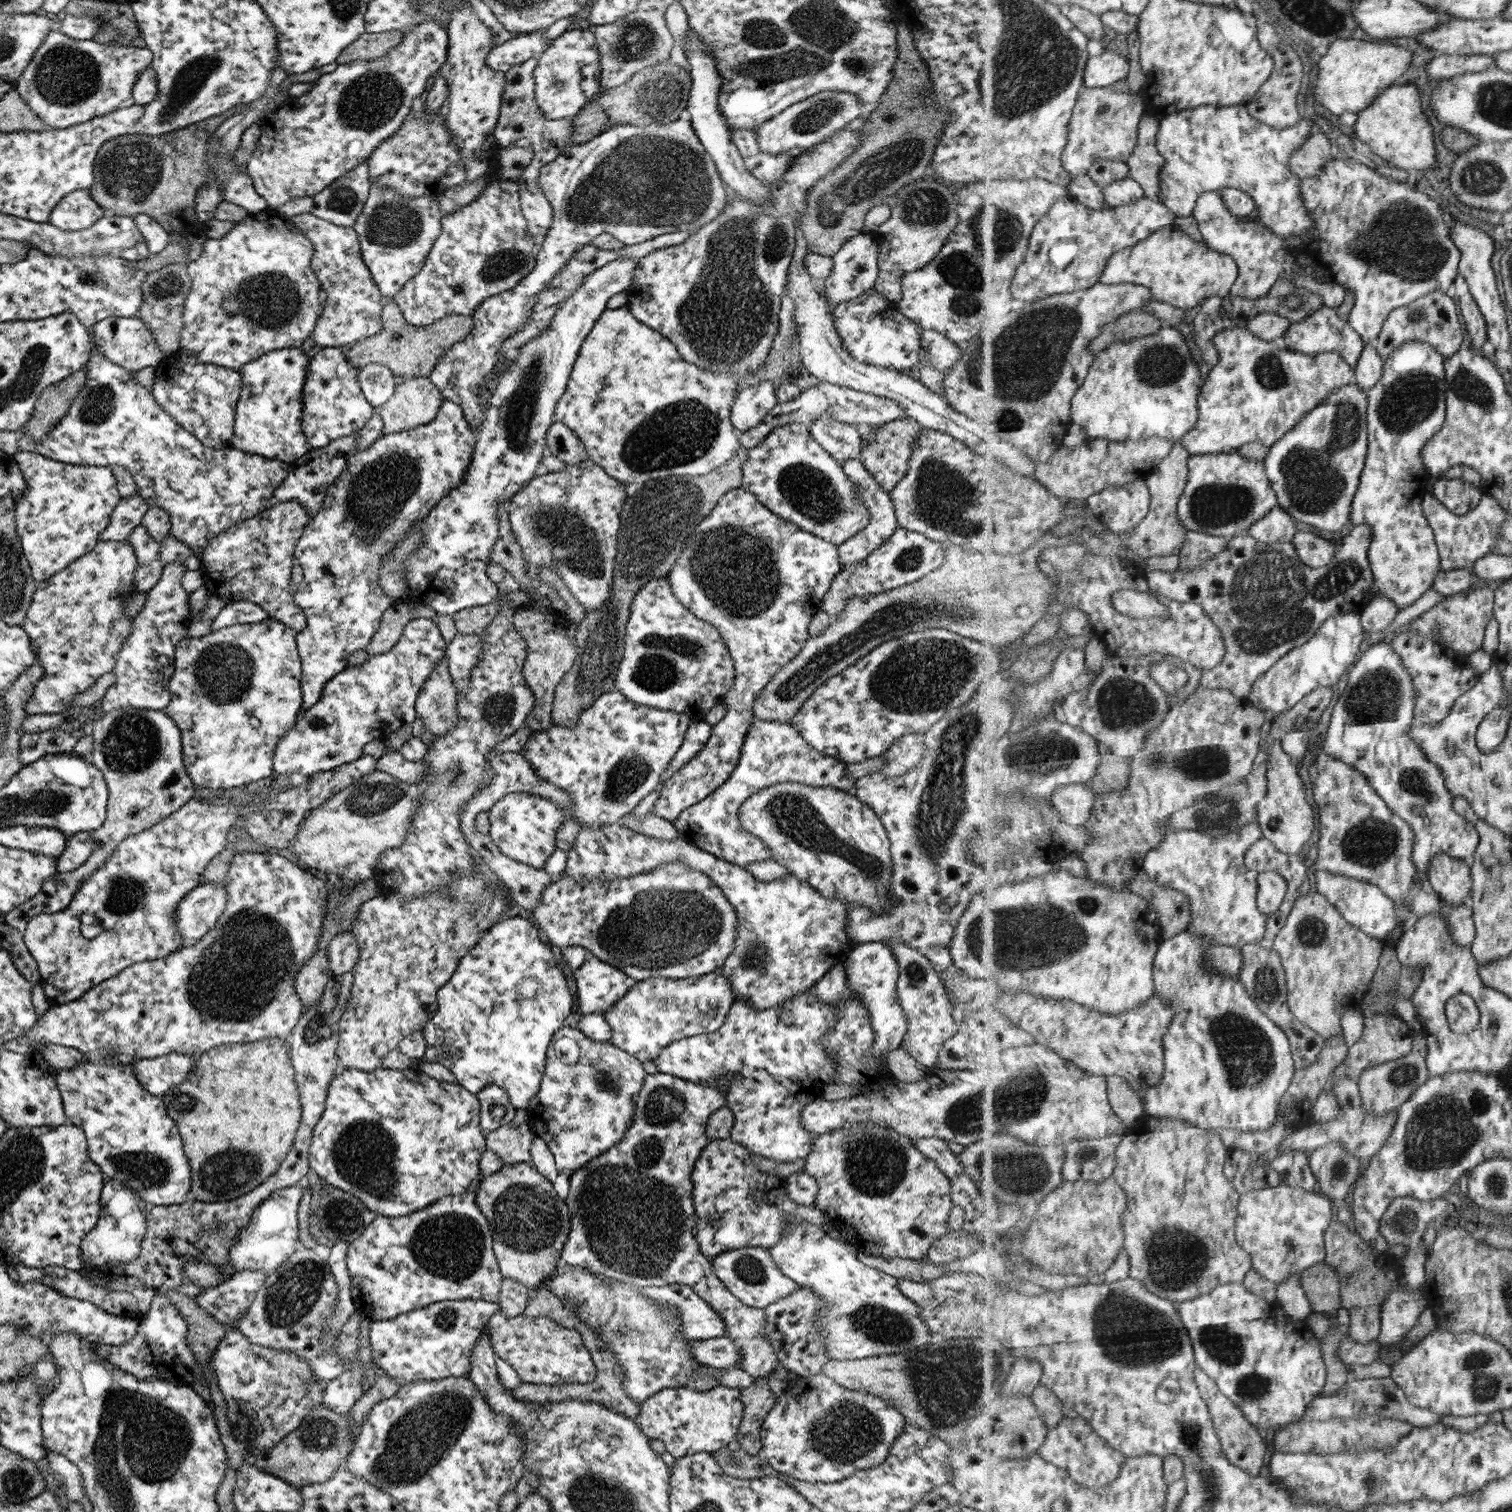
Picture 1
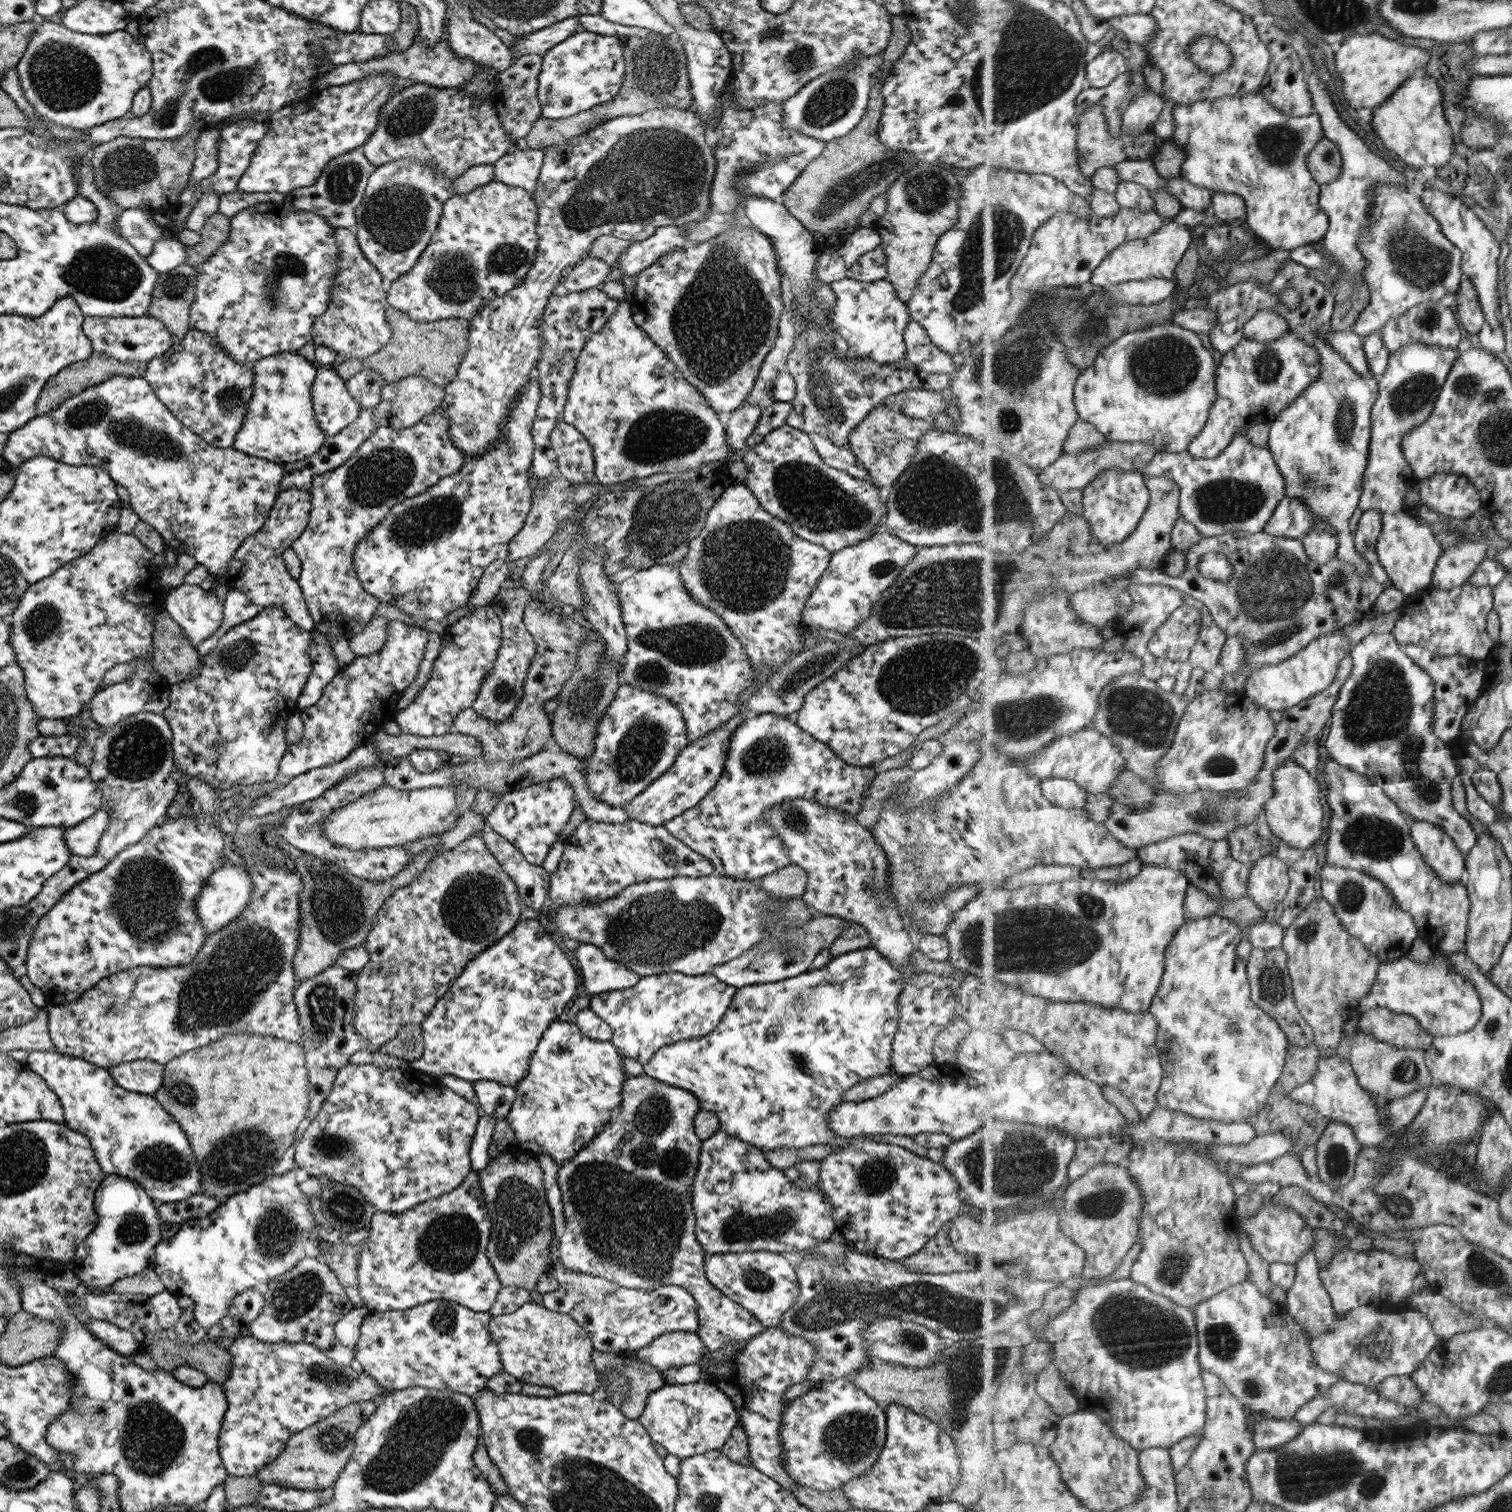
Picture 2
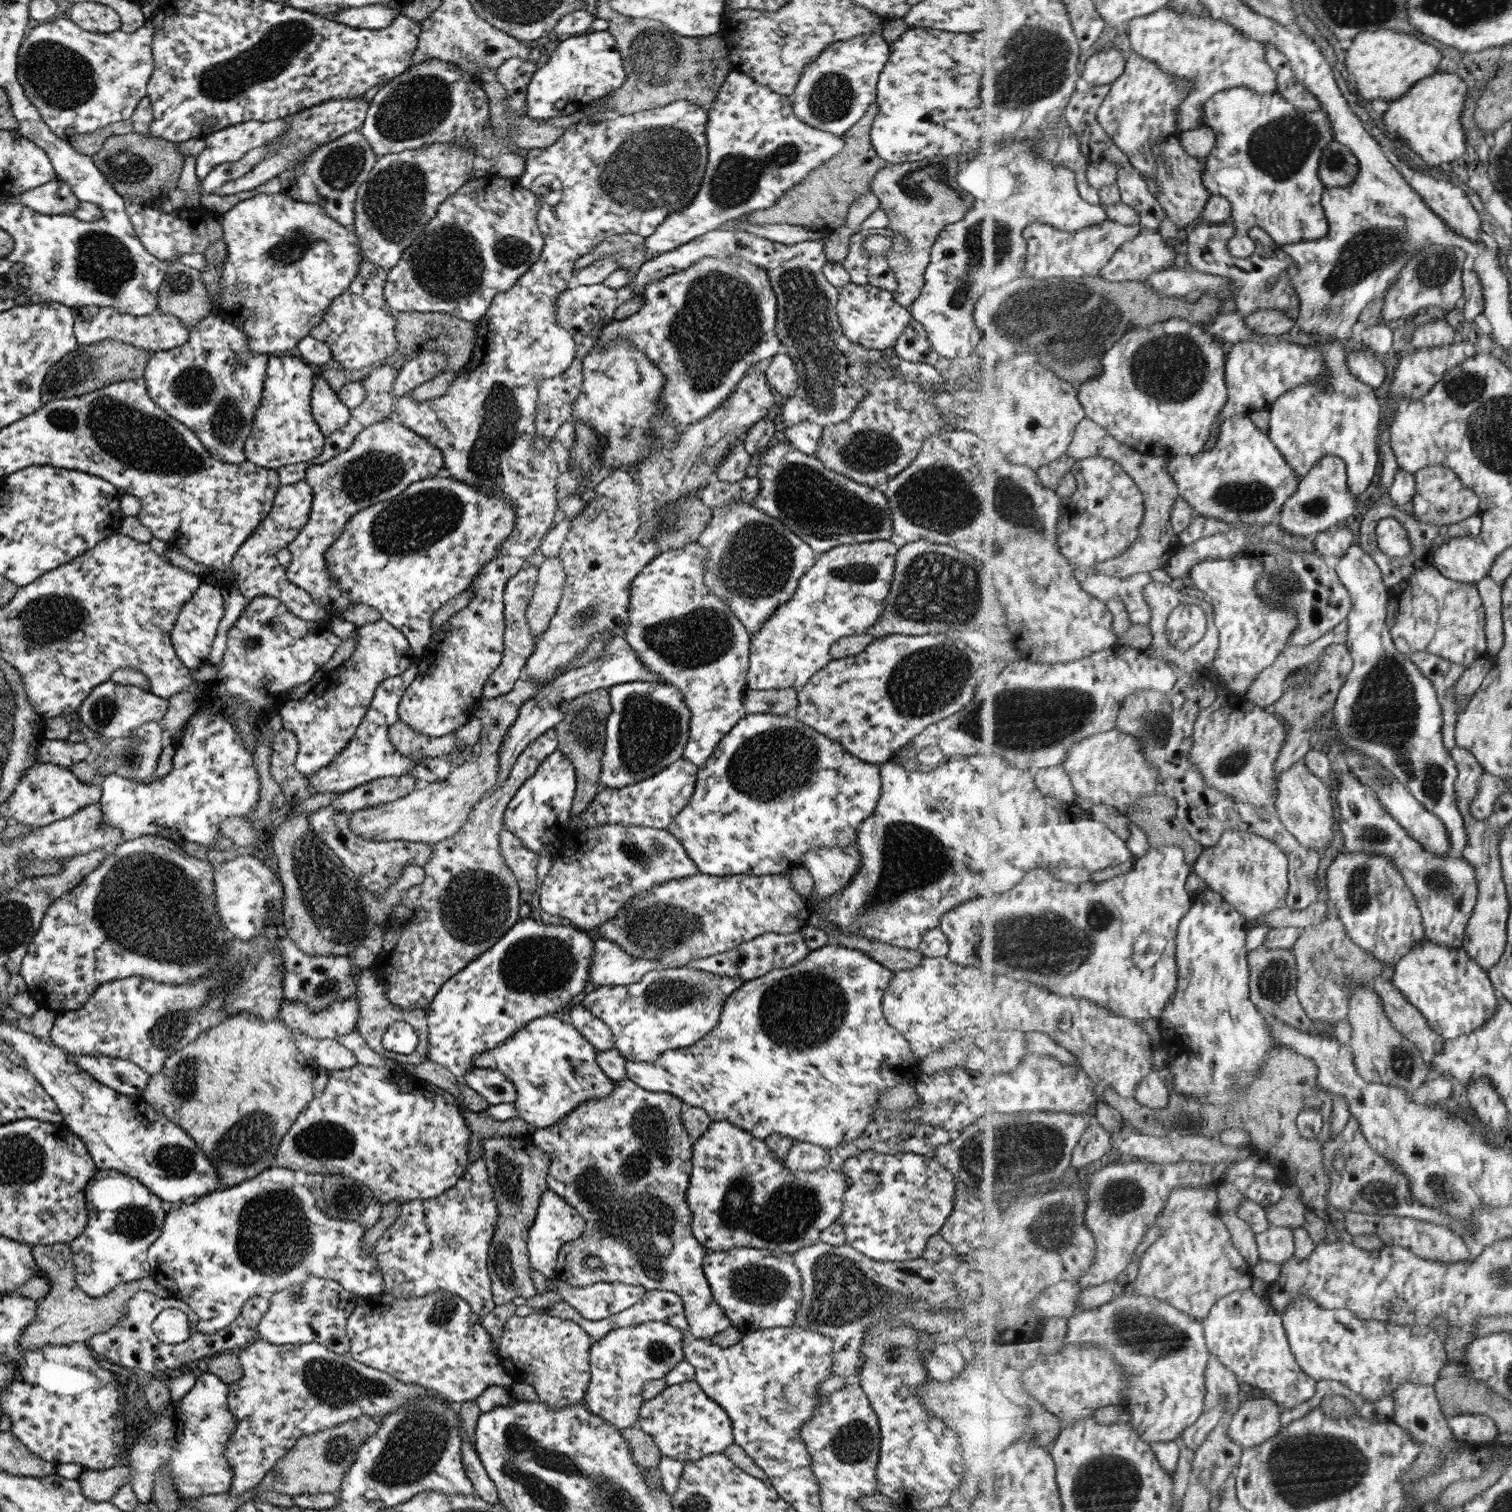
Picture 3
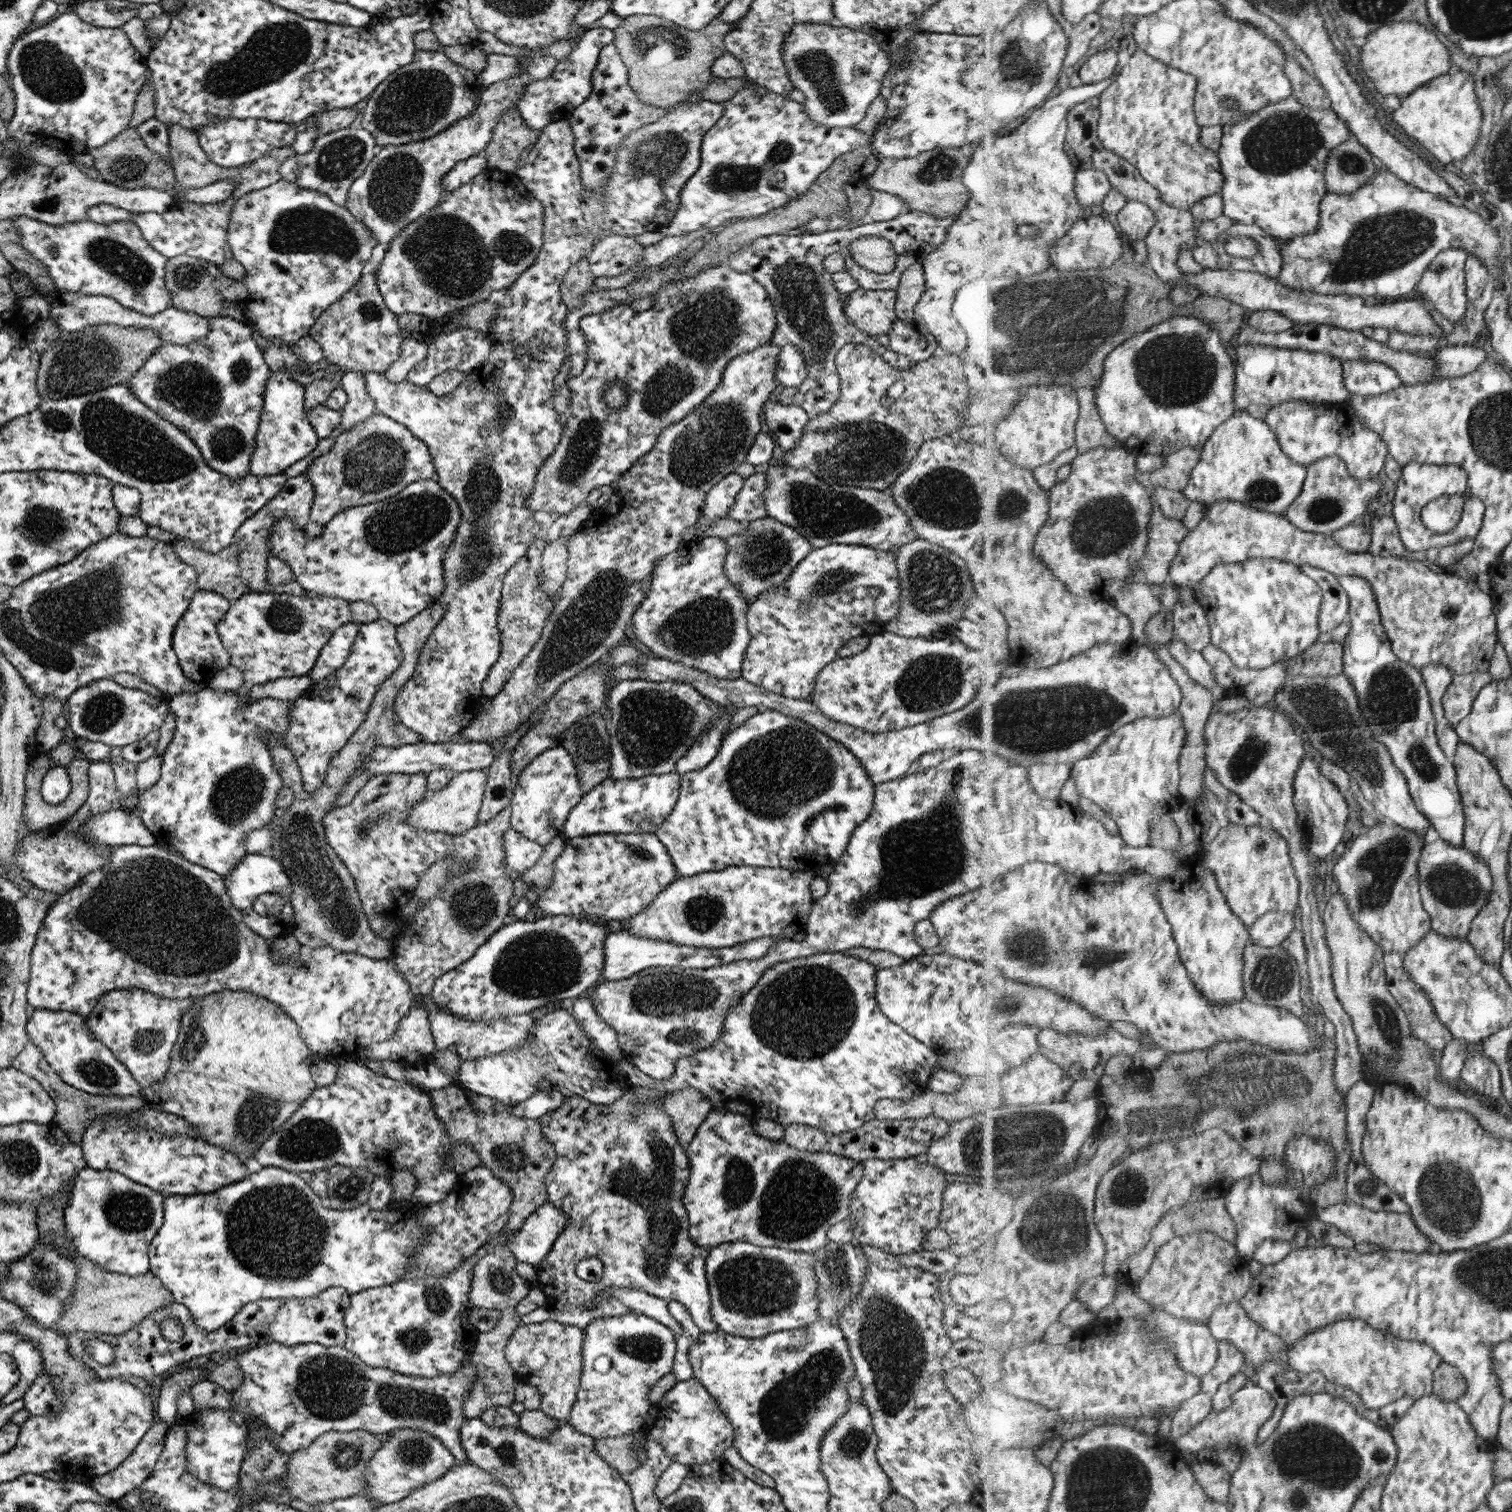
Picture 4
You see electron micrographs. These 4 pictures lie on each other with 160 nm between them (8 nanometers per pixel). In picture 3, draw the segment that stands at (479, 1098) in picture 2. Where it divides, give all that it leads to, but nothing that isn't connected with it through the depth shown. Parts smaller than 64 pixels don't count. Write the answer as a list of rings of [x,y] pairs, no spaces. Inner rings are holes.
[[[471,1069],[462,1076],[463,1082],[482,1096],[489,1105],[513,1103],[517,1096],[515,1085],[497,1069]]]

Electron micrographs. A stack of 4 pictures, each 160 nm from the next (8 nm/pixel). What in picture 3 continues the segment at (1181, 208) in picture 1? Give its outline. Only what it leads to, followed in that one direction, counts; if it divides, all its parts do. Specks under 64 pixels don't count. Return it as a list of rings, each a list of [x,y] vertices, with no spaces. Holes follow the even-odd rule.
[[[1234,87],[1219,92],[1204,104],[1203,110],[1203,125],[1210,126],[1217,133],[1215,148],[1211,151],[1211,154],[1207,156],[1208,161],[1206,162],[1206,167],[1203,173],[1203,182],[1206,184],[1206,188],[1210,189],[1213,195],[1225,196],[1229,198],[1233,204],[1234,212],[1232,217],[1234,221],[1232,224],[1236,228],[1237,234],[1230,240],[1229,243],[1229,250],[1231,251],[1231,254],[1239,258],[1247,258],[1255,252],[1256,246],[1249,239],[1249,234],[1247,234],[1253,226],[1259,226],[1263,228],[1263,230],[1266,230],[1279,246],[1293,243],[1302,244],[1305,241],[1322,239],[1330,231],[1330,221],[1324,211],[1324,206],[1322,205],[1322,196],[1326,191],[1327,186],[1322,181],[1322,177],[1319,172],[1323,151],[1334,141],[1335,138],[1329,115],[1322,109],[1315,112],[1300,111],[1299,108],[1297,108],[1294,104],[1291,104],[1290,101],[1288,101],[1283,95],[1279,94],[1279,92],[1259,94],[1244,87]]]

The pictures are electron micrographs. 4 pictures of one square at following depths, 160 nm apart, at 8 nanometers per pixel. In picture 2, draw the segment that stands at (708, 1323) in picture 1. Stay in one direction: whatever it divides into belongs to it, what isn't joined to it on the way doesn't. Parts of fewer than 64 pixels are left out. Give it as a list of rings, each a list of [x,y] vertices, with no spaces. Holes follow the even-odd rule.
[[[559,1260],[550,1273],[559,1287],[542,1295],[543,1307],[570,1316],[589,1335],[594,1350],[631,1352],[645,1347],[663,1333],[695,1333],[698,1327],[696,1304],[685,1289],[664,1285],[655,1289],[623,1288],[603,1278],[563,1268]]]

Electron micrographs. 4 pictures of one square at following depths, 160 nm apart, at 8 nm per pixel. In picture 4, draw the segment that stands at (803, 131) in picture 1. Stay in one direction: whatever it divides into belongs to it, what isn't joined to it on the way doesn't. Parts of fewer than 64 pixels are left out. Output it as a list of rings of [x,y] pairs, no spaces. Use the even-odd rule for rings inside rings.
[[[801,23],[794,24],[791,27],[791,30],[786,34],[784,41],[781,43],[780,51],[782,52],[781,57],[783,58],[783,65],[785,65],[787,78],[790,80],[792,88],[799,90],[801,94],[801,102],[806,108],[808,117],[818,125],[833,128],[853,127],[854,124],[857,124],[863,118],[863,115],[867,112],[867,108],[869,108],[871,101],[878,95],[883,75],[889,69],[889,60],[884,51],[880,48],[881,46],[879,46],[874,41],[874,38],[872,38],[872,36],[866,32],[857,32],[855,30],[849,30],[848,28],[839,27],[833,24],[822,25],[819,23]]]

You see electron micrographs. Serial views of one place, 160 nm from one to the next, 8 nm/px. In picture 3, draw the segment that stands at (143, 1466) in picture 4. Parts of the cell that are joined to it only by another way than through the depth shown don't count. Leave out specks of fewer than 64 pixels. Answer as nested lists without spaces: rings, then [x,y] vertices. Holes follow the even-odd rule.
[[[119,1463],[105,1470],[82,1470],[77,1480],[83,1496],[91,1502],[107,1502],[124,1484],[130,1485],[132,1470]]]

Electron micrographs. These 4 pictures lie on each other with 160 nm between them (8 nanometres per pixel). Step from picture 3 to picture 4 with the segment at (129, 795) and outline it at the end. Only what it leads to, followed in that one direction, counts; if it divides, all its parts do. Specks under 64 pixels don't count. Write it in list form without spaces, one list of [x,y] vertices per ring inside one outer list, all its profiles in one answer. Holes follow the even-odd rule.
[[[206,686],[205,689],[201,689],[199,692],[171,695],[165,703],[168,706],[167,713],[170,712],[173,715],[175,728],[173,729],[174,733],[172,734],[171,742],[167,744],[166,751],[160,755],[161,766],[159,779],[147,789],[138,790],[135,788],[128,796],[122,796],[122,794],[118,792],[118,798],[114,801],[114,808],[123,810],[127,814],[131,814],[131,816],[135,816],[135,818],[143,823],[145,828],[151,832],[158,846],[161,844],[173,846],[180,854],[179,856],[190,861],[191,864],[197,864],[207,870],[211,870],[215,872],[215,875],[218,877],[227,877],[227,872],[235,868],[235,865],[239,864],[241,858],[247,853],[246,844],[244,843],[246,834],[252,830],[264,828],[267,823],[275,822],[274,811],[276,808],[274,806],[274,800],[277,792],[283,787],[283,782],[278,778],[277,772],[275,772],[275,768],[273,768],[271,764],[271,756],[269,756],[267,745],[263,744],[261,738],[262,732],[268,730],[273,739],[284,739],[288,731],[288,712],[290,711],[288,708],[290,708],[290,701],[279,701],[275,698],[265,697],[238,703],[238,696],[235,693],[231,691],[215,691],[209,686]]]

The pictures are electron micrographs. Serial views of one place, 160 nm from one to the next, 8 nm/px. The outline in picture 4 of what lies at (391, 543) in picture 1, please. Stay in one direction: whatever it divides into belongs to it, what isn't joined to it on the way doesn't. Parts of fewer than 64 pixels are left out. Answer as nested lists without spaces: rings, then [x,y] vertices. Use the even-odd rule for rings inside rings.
[[[379,412],[337,435],[333,446],[312,460],[305,471],[314,492],[305,538],[321,536],[322,526],[346,508],[386,500],[401,492],[408,484],[435,477],[435,467],[425,444],[402,424]]]

